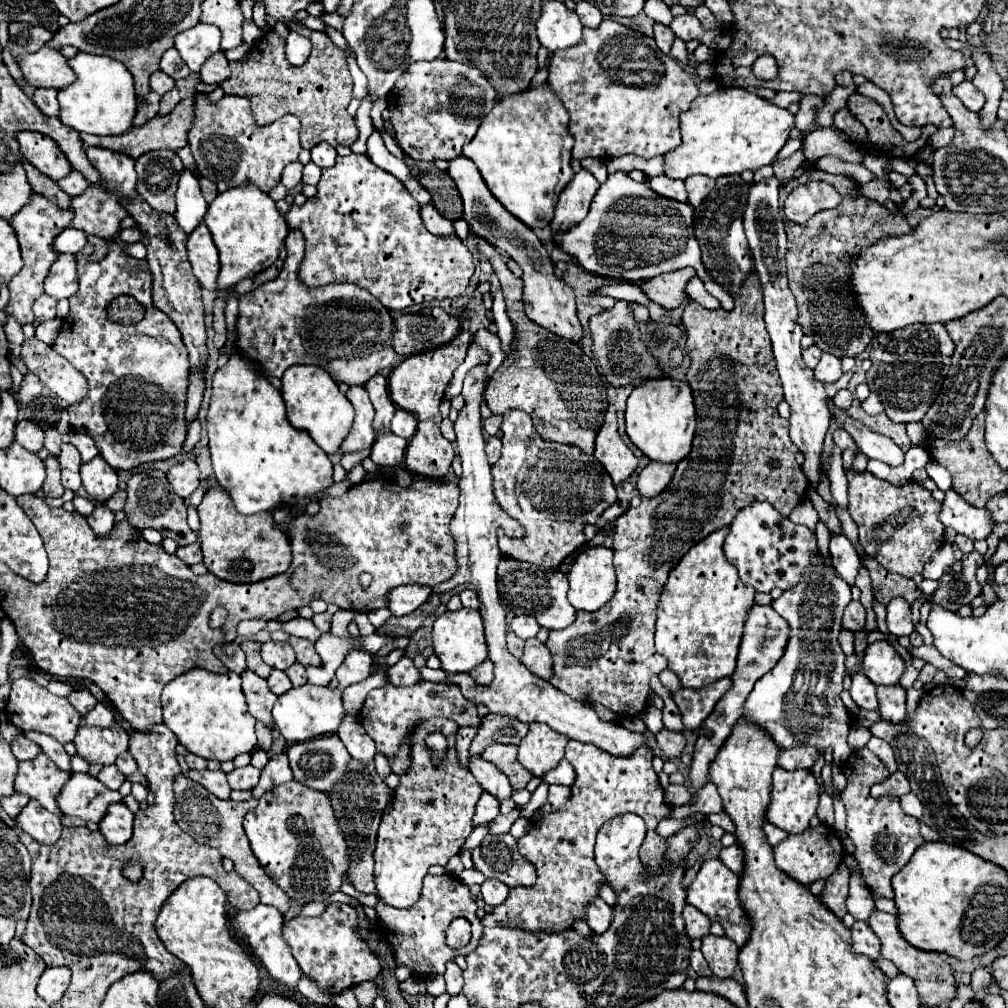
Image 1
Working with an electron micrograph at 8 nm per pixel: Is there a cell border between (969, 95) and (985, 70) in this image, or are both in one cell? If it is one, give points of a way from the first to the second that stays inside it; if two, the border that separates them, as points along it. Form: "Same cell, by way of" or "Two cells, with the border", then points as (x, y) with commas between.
Two cells, with the border (972, 82), (980, 91), (982, 91), (986, 98), (986, 102), (985, 104), (983, 104), (983, 109), (979, 113)

